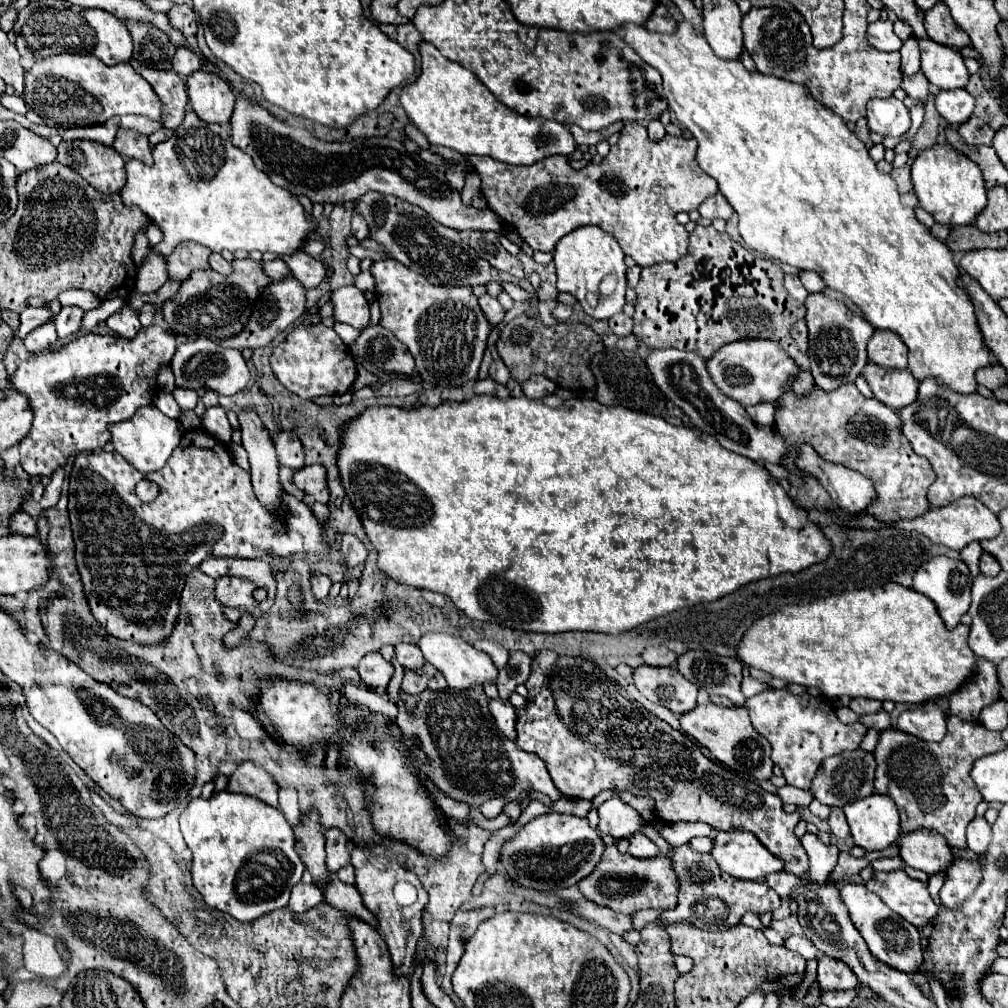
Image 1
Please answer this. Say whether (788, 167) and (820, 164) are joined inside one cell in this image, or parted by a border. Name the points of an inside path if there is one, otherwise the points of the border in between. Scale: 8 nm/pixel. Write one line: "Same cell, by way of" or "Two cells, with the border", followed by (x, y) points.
Same cell, by way of (795, 159), (817, 151)

